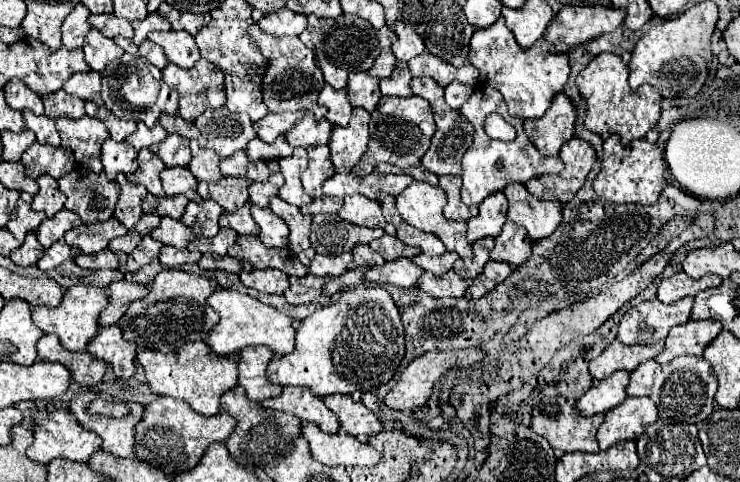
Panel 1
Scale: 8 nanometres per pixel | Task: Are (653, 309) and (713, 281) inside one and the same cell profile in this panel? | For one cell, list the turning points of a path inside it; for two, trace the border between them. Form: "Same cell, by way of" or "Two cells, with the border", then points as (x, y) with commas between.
Two cells, with the border (658, 300), (660, 300), (660, 302), (663, 302), (664, 304), (673, 304), (674, 302), (680, 301), (682, 298), (688, 296), (694, 297)

